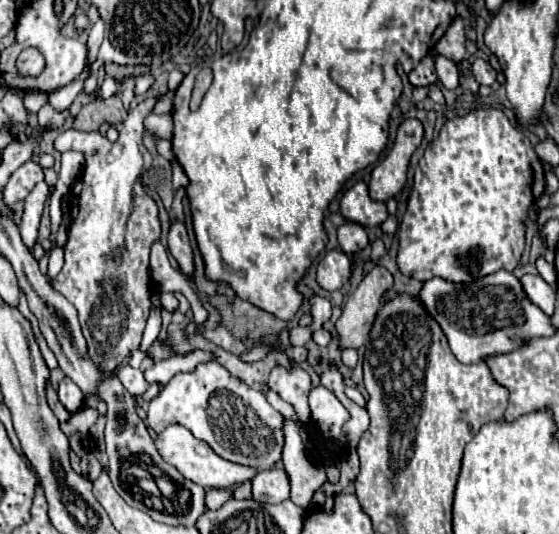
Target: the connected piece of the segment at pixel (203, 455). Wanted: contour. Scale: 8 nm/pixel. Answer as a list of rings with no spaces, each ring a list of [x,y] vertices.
[[[174,424],[168,426],[164,432],[158,434],[156,440],[156,448],[162,454],[164,460],[168,460],[170,464],[174,464],[188,480],[204,486],[204,488],[234,488],[244,484],[246,480],[254,478],[254,474],[258,472],[256,468],[248,468],[242,464],[232,464],[220,456],[216,456],[216,452],[212,452],[212,448],[208,448],[208,444],[204,444],[202,440],[196,440],[196,436],[192,436],[192,432],[188,432],[188,428]]]

